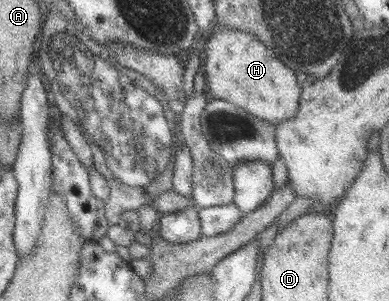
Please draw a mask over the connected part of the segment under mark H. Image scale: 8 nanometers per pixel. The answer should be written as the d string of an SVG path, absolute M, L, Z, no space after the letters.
M216 29L207 38L204 77L210 96L225 99L225 101L234 103L237 107L243 107L249 113L257 115L261 119L267 119L278 126L279 123L293 119L299 113L303 85L297 81L299 77L297 77L295 69L289 68L264 44L257 35L241 31L241 29Z

